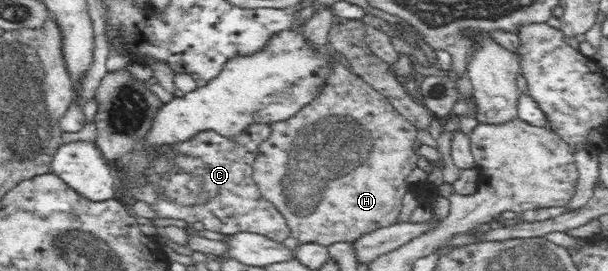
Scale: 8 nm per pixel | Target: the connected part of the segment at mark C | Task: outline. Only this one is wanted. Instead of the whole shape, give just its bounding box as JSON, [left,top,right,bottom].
[111,124,292,243]

